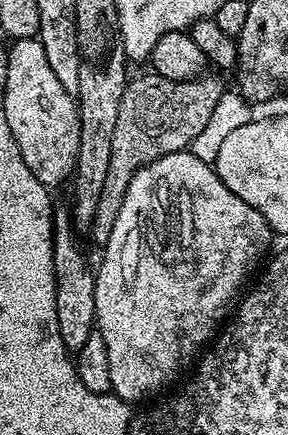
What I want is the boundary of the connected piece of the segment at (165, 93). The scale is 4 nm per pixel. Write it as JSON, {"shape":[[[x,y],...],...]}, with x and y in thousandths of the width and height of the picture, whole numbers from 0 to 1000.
{"shape":[[[514,170],[472,184],[465,177],[444,191],[420,225],[420,253],[406,253],[378,393],[365,398],[351,457],[337,462],[337,492],[323,492],[309,526],[323,559],[365,566],[378,556],[392,510],[406,510],[406,492],[420,492],[420,464],[434,464],[434,437],[448,437],[462,400],[573,354],[660,343],[674,320],[708,297],[781,209],[781,195],[753,177],[719,172],[670,184],[590,184]]]}

